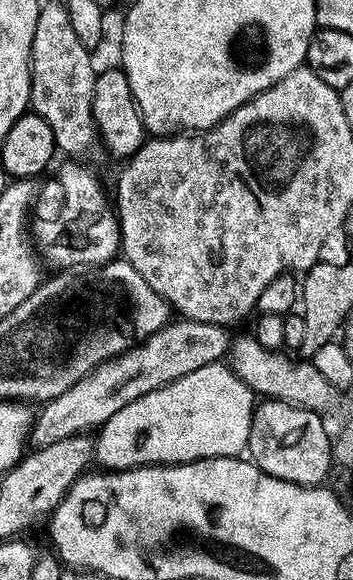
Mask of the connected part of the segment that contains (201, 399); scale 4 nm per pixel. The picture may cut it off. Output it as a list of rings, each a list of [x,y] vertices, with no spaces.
[[[223,361],[206,364],[206,368],[190,372],[190,376],[182,376],[177,382],[146,392],[146,396],[134,400],[134,404],[118,408],[118,412],[114,412],[114,416],[110,416],[95,435],[94,458],[104,465],[101,467],[105,471],[131,470],[134,466],[174,466],[203,458],[235,458],[247,451],[253,409],[252,389],[237,378],[231,365]]]

